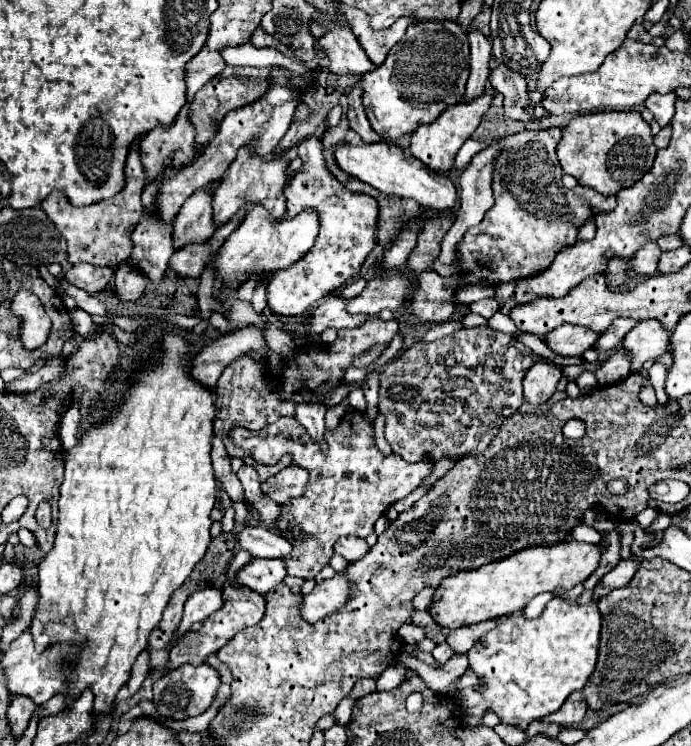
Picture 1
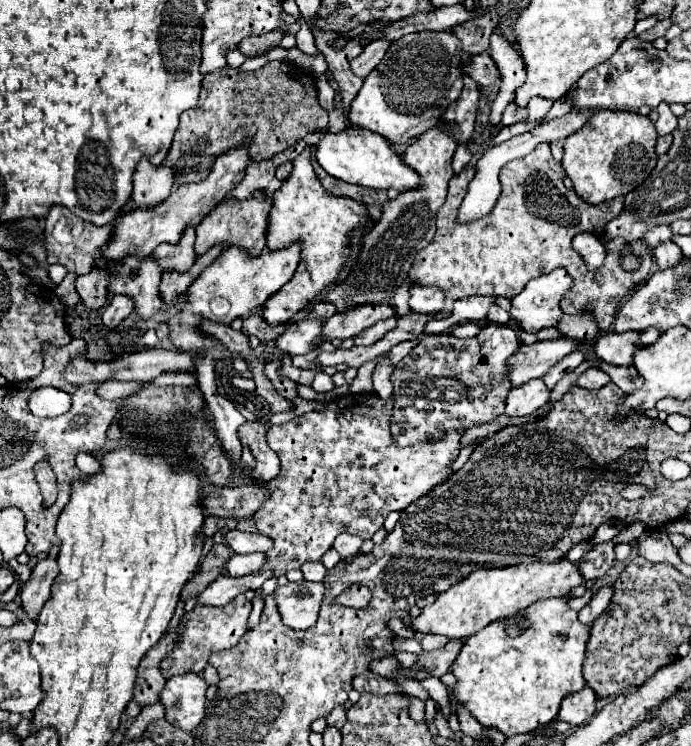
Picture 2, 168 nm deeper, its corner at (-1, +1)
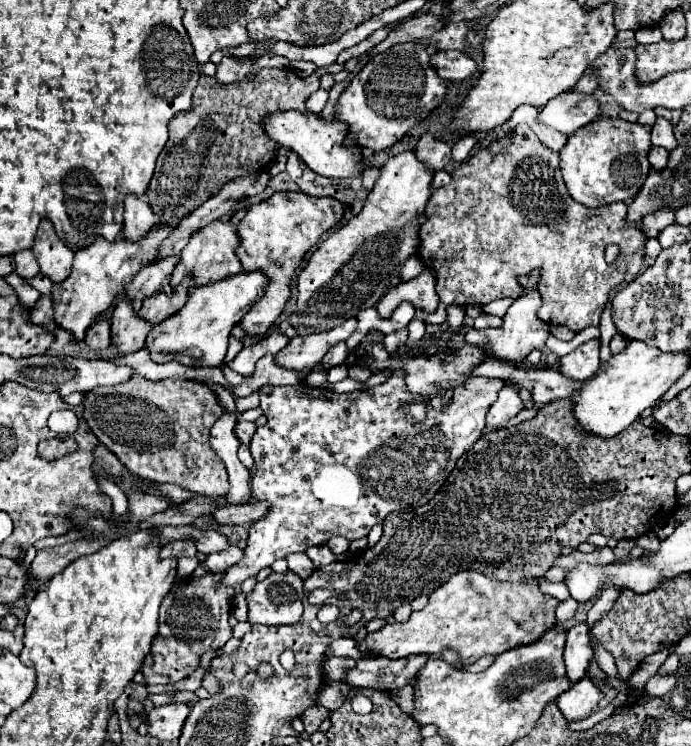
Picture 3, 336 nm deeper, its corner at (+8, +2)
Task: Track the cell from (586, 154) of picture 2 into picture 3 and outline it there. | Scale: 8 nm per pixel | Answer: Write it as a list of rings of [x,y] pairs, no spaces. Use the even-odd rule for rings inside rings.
[[[599,117],[595,123],[589,123],[581,131],[569,135],[569,141],[559,155],[561,173],[571,197],[585,207],[601,207],[617,201],[629,203],[643,187],[651,171],[647,161],[647,153],[651,149],[649,135],[649,125],[629,123],[619,117]]]

